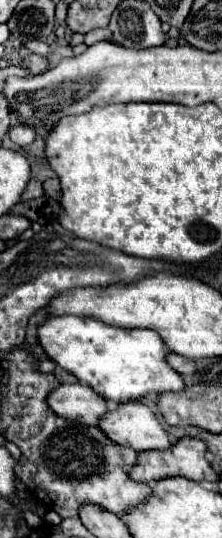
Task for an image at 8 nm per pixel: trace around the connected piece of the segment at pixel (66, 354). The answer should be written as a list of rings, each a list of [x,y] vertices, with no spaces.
[[[57,316],[39,326],[39,342],[53,362],[115,404],[135,402],[147,394],[185,390],[185,380],[167,362],[167,346],[153,330],[123,330],[95,318]]]

